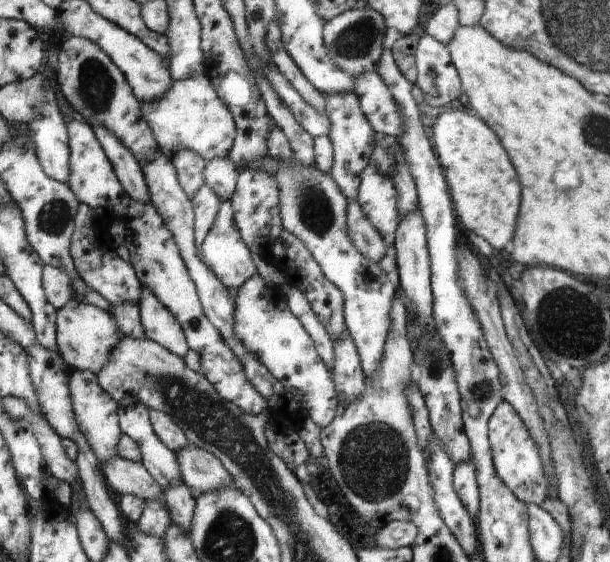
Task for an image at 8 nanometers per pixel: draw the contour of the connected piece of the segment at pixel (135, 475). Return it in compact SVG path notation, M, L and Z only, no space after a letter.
M117 454L116 457L110 458L107 462L104 462L103 464L100 463L100 466L106 483L109 488L113 488L115 492L118 492L120 495L135 495L142 498L144 501L147 499L157 499L166 506L164 497L162 496L162 488L157 484L157 481L149 474L149 472L147 472L143 463L121 458L120 455Z

